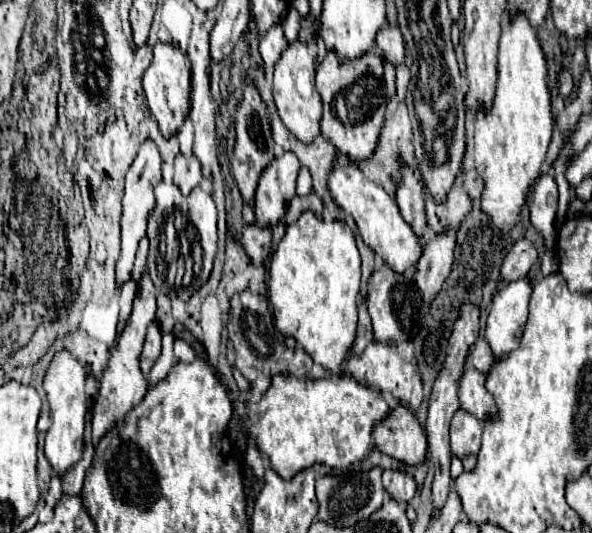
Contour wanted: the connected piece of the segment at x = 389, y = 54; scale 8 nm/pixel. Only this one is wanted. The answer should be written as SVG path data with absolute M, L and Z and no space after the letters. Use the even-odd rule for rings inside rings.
M386 26L376 36L376 50L392 64L404 62L404 40L398 26Z

